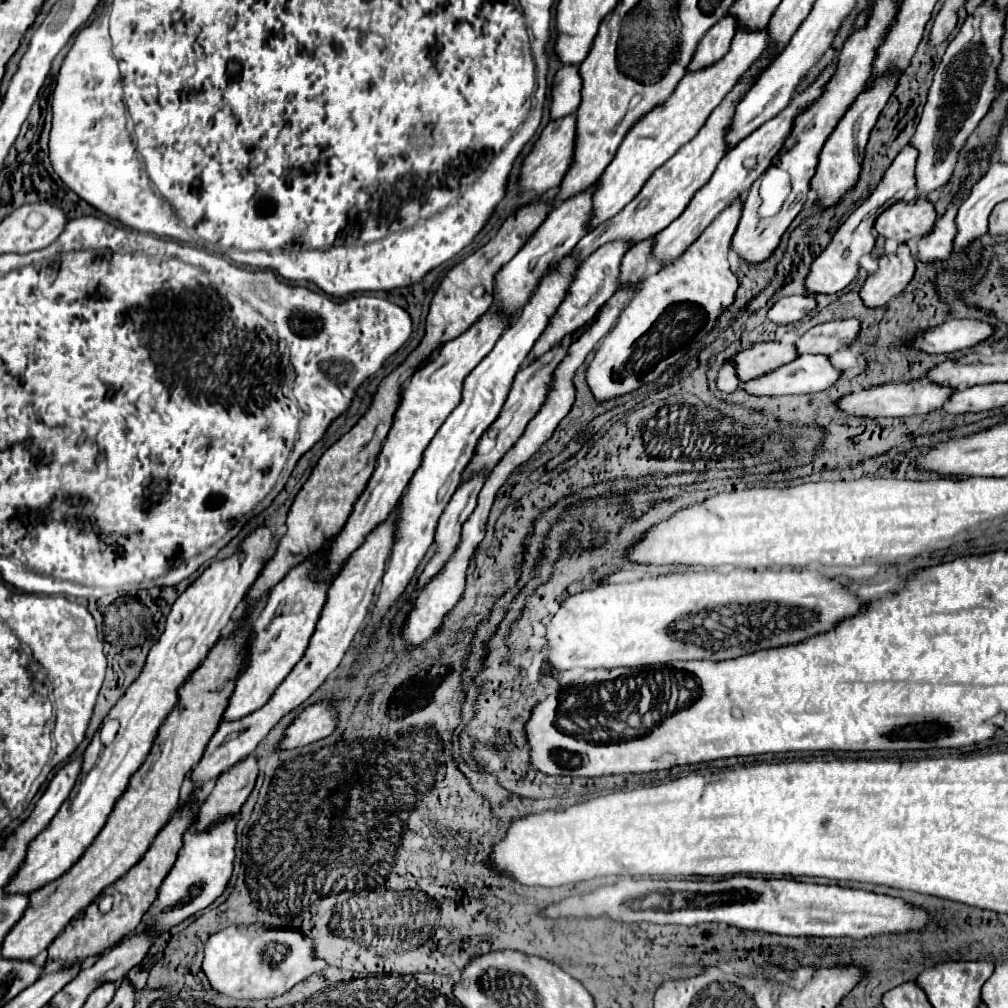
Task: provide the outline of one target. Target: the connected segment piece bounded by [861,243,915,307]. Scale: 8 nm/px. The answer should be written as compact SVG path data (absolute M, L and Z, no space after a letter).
M901 243L895 253L879 257L879 269L867 277L861 299L867 307L887 305L889 299L901 293L915 273L915 261L907 243Z

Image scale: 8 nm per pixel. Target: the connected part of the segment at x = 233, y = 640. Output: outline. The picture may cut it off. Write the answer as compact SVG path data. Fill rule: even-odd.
M249 621L239 623L235 631L231 631L223 641L219 641L205 663L181 687L179 703L165 719L159 735L153 743L153 749L141 769L131 777L131 783L115 803L113 813L109 815L103 831L97 835L95 843L85 851L85 855L57 881L49 883L41 891L29 895L29 907L25 915L15 923L9 935L3 941L1 957L31 961L41 951L45 951L53 939L67 927L67 923L79 915L105 887L121 879L149 849L155 835L165 827L179 805L179 791L187 773L199 763L213 731L217 731L221 721L221 711L225 711L225 703L233 693L233 683L241 671L241 663L245 655L245 641Z

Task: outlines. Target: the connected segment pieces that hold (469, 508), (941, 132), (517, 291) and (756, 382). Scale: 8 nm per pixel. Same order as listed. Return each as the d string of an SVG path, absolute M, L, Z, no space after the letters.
M477 473L467 483L459 485L449 505L445 507L437 531L435 531L435 553L421 571L415 589L421 591L435 575L441 573L445 563L453 557L461 543L461 527L477 507L477 495L483 487L483 477Z
M985 1L981 3L973 15L967 17L967 21L963 23L961 31L957 33L957 37L949 43L941 65L935 73L933 85L929 89L929 99L927 105L923 109L921 121L917 125L917 131L911 139L911 145L919 151L919 159L917 159L917 169L915 169L915 177L917 177L917 197L927 197L929 191L943 187L955 167L957 155L961 153L967 137L973 133L973 129L977 127L977 123L983 119L983 115L989 111L989 105L995 97L997 91L997 67L1001 65L1001 37L1003 37L1003 29L1005 29L1005 15L1007 9L997 9L993 1Z
M595 181L585 191L573 195L571 199L565 199L555 205L549 213L549 219L545 219L545 223L537 229L529 243L525 243L525 247L521 247L521 251L497 273L497 299L505 313L519 313L535 291L537 281L549 271L549 265L553 265L555 259L561 259L569 251L573 251L573 247L589 233L589 219L593 217L593 191L597 189L597 183L599 181Z
M799 355L793 363L785 363L761 379L751 379L749 383L739 383L739 389L749 395L799 395L815 393L831 387L839 379L839 371L831 367L825 355Z

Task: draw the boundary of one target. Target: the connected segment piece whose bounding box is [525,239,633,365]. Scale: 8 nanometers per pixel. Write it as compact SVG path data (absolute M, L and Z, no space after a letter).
M617 239L613 243L605 243L601 249L593 251L593 255L589 255L589 259L583 261L581 269L577 271L575 281L569 287L569 293L565 297L565 301L561 303L561 307L557 309L557 313L551 317L545 333L541 335L541 339L537 339L535 347L531 349L531 353L527 355L527 363L535 361L537 357L541 357L545 351L549 351L549 347L553 347L555 343L559 343L567 333L577 331L579 327L587 325L589 321L593 321L593 317L597 315L597 311L605 305L605 301L617 291L617 283L619 283L619 267L621 267L621 259L625 255L625 251L629 251L629 241L625 239Z

